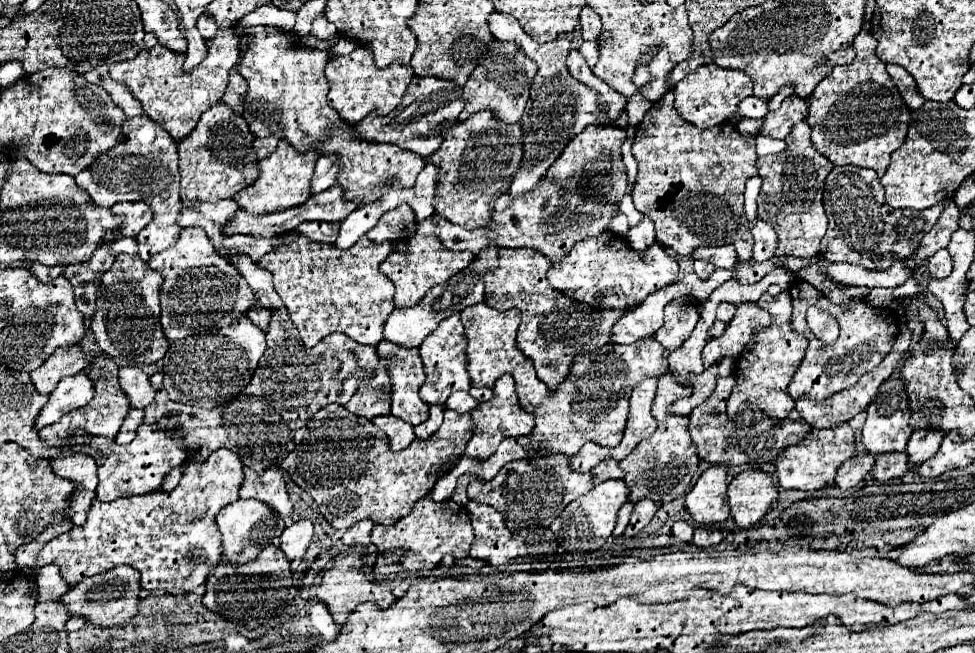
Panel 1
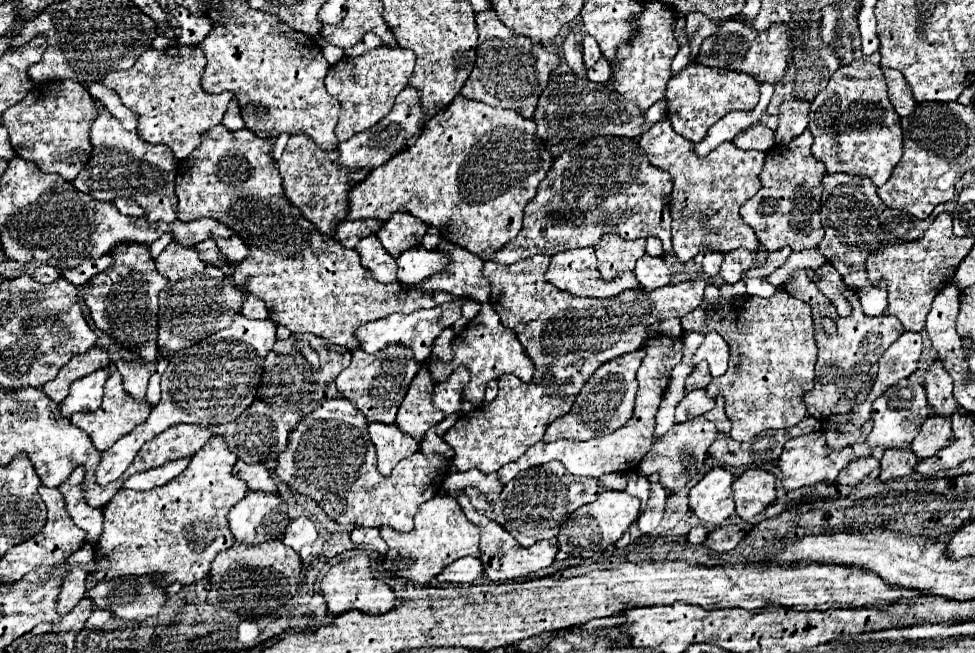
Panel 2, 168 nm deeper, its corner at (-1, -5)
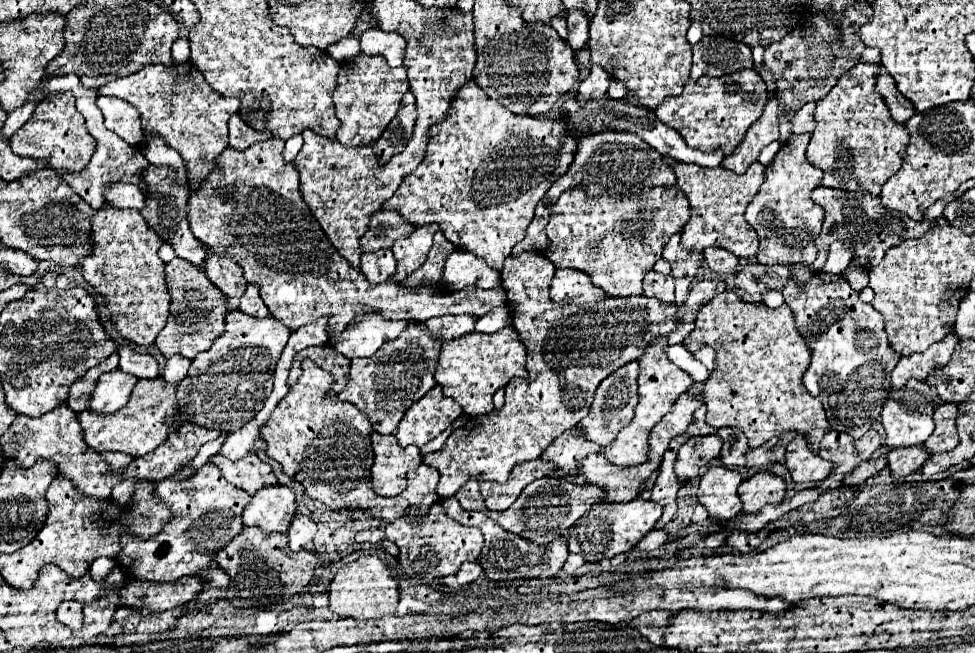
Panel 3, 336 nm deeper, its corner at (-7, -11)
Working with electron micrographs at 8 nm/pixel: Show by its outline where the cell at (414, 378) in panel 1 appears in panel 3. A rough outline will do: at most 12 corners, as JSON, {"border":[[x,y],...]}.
{"border":[[436,384],[406,410],[394,436],[424,446],[460,414]]}

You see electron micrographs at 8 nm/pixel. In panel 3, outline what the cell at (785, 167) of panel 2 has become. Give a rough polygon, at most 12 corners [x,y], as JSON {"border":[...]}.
{"border":[[790,134],[746,222],[760,264],[810,264],[824,210],[810,134]]}

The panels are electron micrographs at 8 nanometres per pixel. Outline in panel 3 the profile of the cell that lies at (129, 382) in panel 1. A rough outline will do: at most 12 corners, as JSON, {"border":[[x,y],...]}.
{"border":[[122,346],[120,368],[136,378],[158,378],[158,362]]}

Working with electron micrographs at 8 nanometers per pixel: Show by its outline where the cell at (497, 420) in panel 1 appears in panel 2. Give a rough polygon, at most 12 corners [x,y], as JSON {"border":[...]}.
{"border":[[542,254],[484,262],[490,304],[532,384],[460,416],[458,472],[490,474],[542,440],[598,366],[684,318],[704,278],[576,298]]}

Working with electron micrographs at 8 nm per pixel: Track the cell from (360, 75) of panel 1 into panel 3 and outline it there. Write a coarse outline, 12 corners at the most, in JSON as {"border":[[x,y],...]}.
{"border":[[340,62],[334,108],[344,146],[372,146],[408,92],[406,68]]}

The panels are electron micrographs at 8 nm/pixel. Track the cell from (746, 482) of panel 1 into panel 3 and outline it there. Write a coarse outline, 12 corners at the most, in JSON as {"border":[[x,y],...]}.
{"border":[[760,470],[738,488],[742,512],[784,500],[786,482]]}

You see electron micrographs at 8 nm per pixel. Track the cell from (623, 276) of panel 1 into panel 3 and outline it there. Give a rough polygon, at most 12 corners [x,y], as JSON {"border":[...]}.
{"border":[[556,270],[550,298],[560,304],[598,302],[606,294],[580,270]]}

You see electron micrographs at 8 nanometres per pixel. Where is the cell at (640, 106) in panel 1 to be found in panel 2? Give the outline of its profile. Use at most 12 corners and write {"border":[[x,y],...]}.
{"border":[[646,4],[616,54],[614,88],[646,112],[678,52],[676,12]]}

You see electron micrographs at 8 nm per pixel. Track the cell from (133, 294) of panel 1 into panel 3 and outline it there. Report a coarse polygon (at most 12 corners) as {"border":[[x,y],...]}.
{"border":[[138,210],[94,214],[84,278],[118,332],[152,346],[168,318],[162,240]]}

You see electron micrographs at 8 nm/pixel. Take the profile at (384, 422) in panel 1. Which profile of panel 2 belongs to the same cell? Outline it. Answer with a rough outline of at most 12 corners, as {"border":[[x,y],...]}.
{"border":[[368,424],[378,470],[392,468],[418,452],[418,442],[394,424]]}

